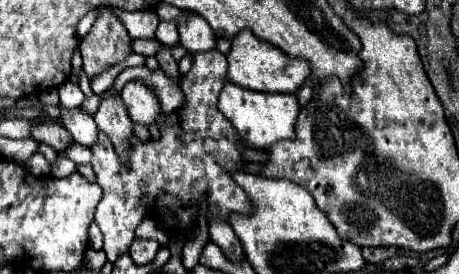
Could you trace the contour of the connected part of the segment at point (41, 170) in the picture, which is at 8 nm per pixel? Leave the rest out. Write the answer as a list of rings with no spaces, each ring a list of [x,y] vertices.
[[[36,152],[36,154],[26,162],[26,166],[28,166],[28,170],[30,170],[34,176],[48,176],[48,174],[50,174],[50,164],[48,164],[48,160],[46,160],[40,152]]]

